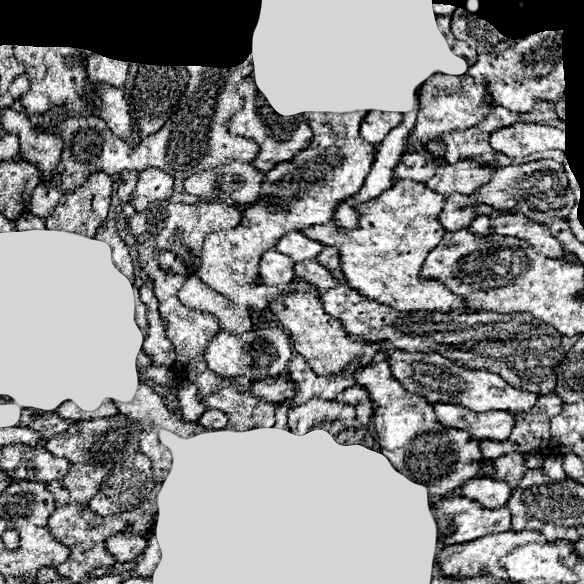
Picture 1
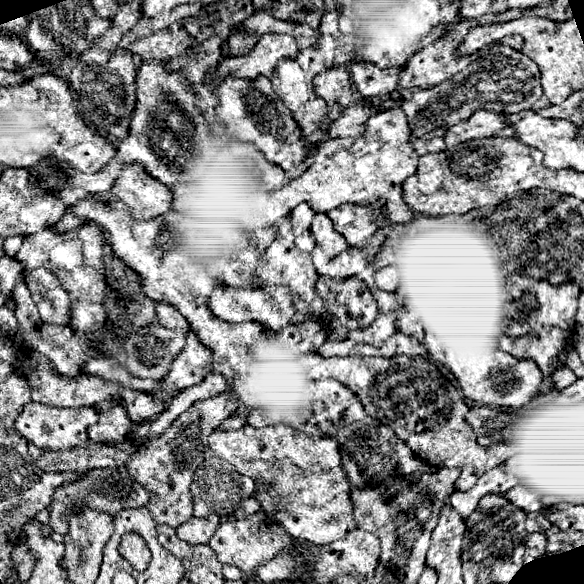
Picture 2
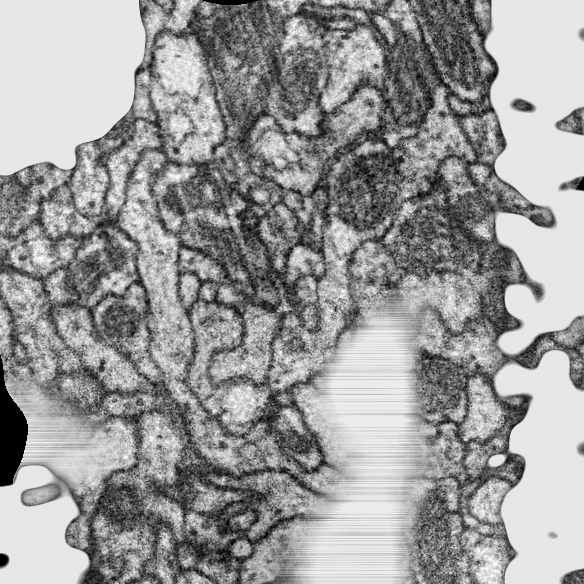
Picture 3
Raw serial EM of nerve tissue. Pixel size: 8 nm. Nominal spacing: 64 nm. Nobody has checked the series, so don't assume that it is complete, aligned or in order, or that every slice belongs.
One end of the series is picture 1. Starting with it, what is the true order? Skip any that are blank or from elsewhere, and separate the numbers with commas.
1, 2, 3

